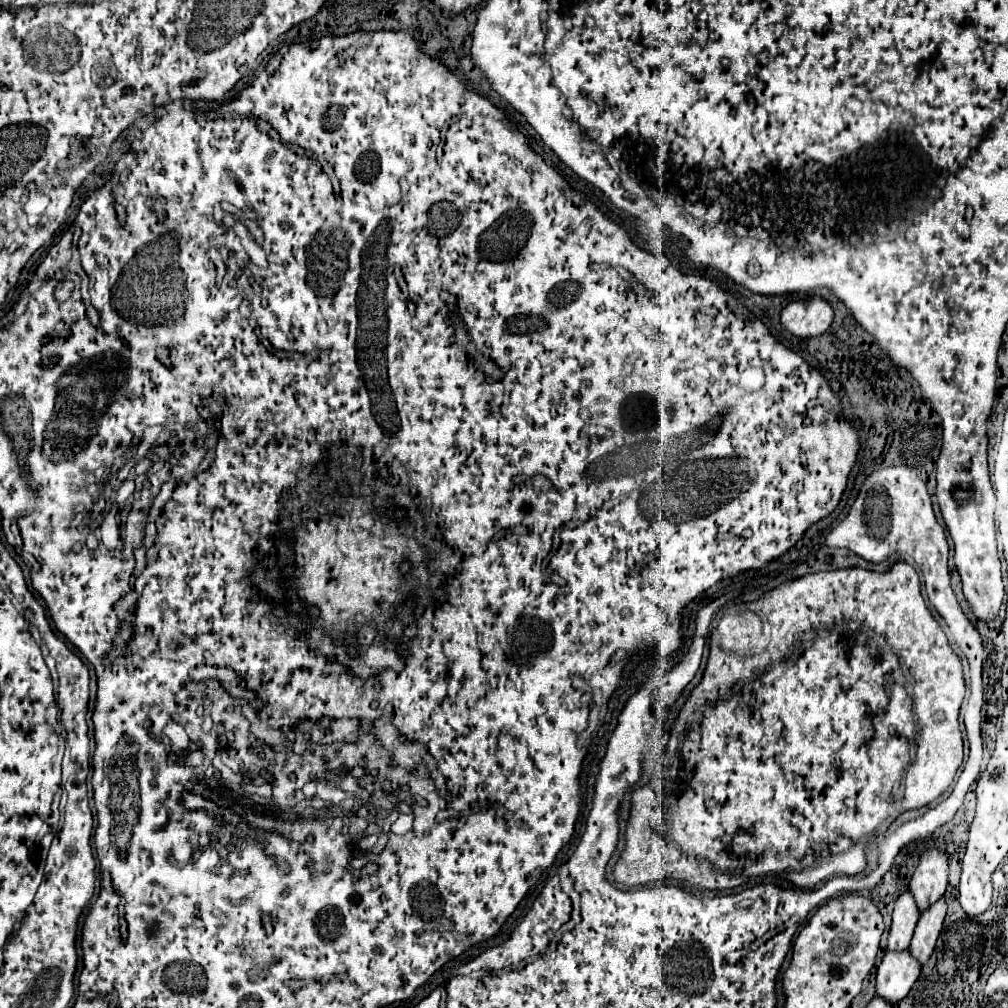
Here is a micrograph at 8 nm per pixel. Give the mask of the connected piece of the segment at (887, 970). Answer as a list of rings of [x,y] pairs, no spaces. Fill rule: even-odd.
[[[909,950],[903,952],[887,952],[881,966],[877,968],[877,994],[891,1006],[901,1002],[913,984],[919,978],[921,966],[917,960],[909,954]]]

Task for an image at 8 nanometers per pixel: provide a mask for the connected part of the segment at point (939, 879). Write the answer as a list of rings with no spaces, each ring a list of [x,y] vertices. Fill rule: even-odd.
[[[927,850],[921,854],[919,866],[909,882],[917,908],[923,912],[927,906],[943,898],[947,888],[947,856],[939,850]]]

